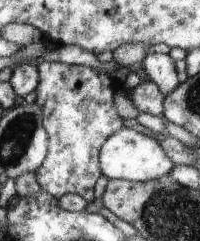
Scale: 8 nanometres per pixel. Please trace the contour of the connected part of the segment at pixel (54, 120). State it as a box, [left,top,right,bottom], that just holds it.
[35,61,124,203]

